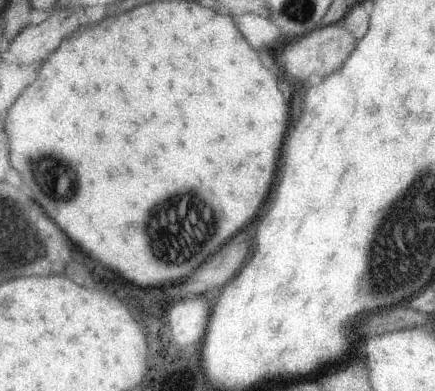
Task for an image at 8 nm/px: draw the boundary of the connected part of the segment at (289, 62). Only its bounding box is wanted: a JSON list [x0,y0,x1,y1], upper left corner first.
[275,24,357,84]

